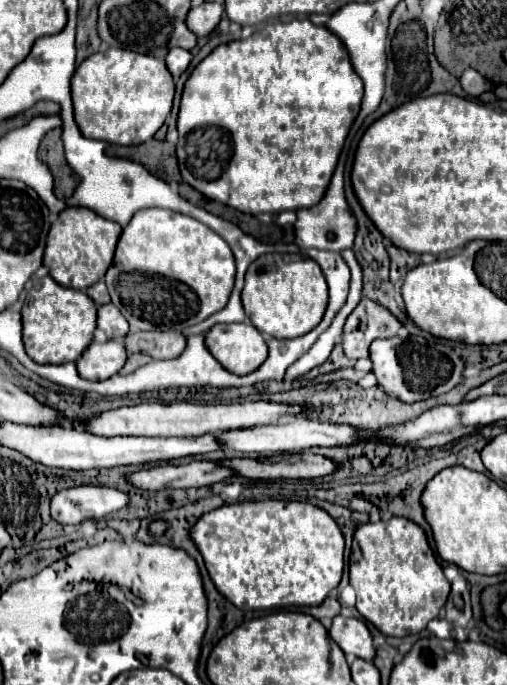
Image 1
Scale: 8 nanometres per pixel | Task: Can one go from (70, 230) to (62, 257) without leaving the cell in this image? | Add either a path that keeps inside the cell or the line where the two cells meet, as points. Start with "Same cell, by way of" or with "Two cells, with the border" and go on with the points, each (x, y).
Same cell, by way of (71, 248)

